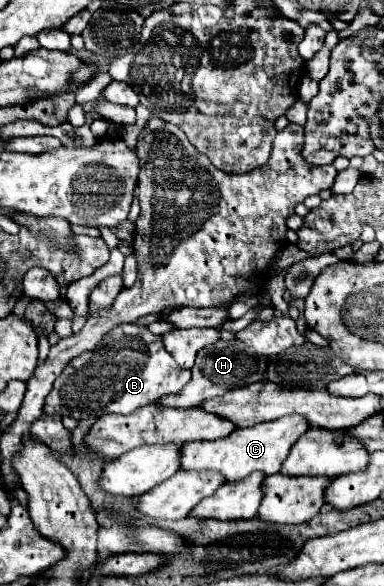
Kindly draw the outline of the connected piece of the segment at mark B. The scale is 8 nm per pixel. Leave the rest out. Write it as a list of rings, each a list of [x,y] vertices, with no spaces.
[[[120,324],[108,332],[92,350],[76,356],[56,378],[54,390],[48,394],[44,414],[62,414],[76,420],[102,416],[106,412],[132,414],[140,406],[176,394],[190,382],[190,370],[184,370],[164,350],[162,336],[154,336],[144,326]]]

